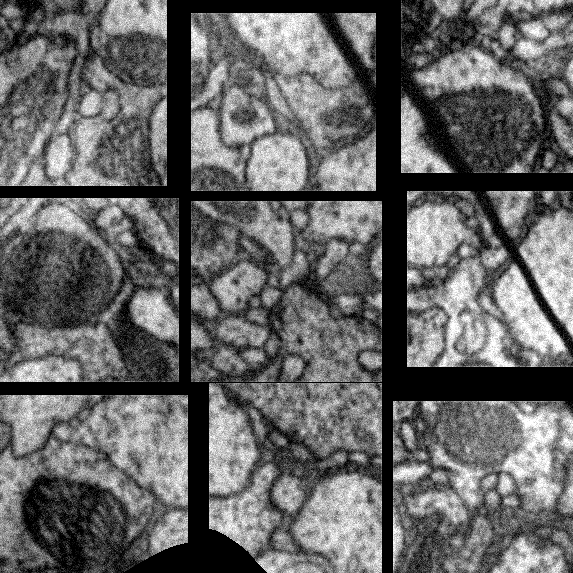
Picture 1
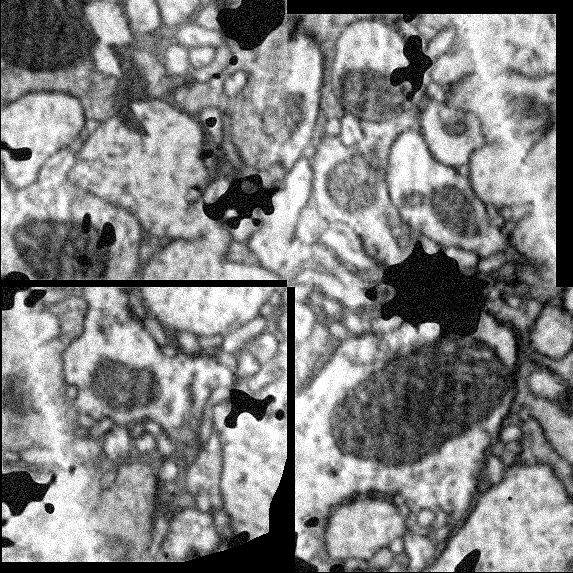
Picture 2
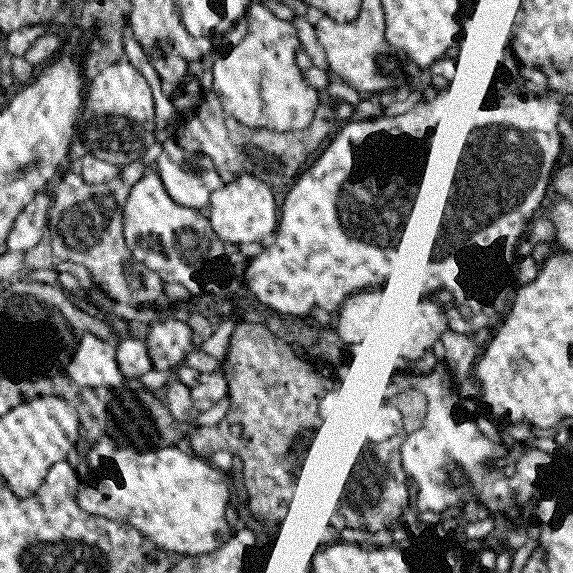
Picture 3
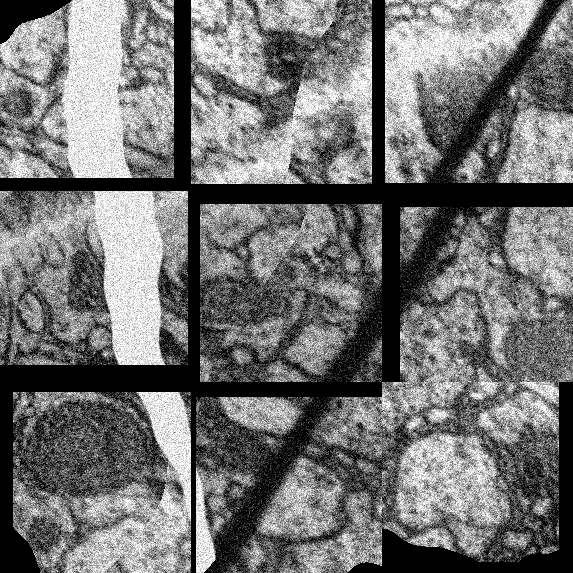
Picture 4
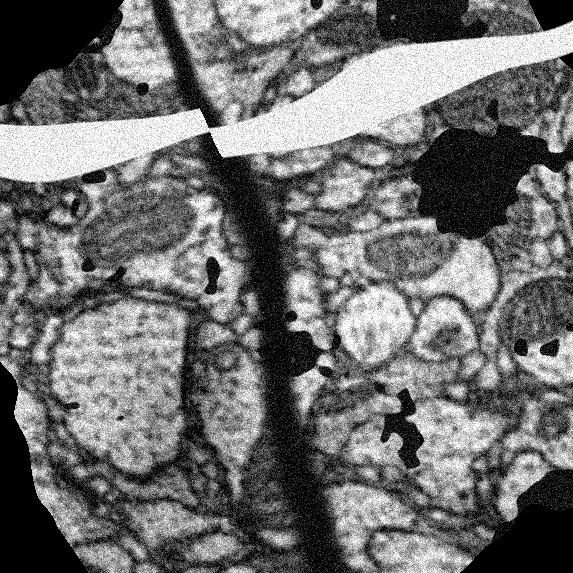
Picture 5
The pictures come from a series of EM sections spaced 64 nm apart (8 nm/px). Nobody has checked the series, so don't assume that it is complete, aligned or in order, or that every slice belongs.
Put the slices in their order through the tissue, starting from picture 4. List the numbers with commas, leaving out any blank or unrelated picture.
4, 1, 5, 2, 3

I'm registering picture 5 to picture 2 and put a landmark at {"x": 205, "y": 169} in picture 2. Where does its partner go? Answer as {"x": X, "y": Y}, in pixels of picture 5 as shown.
{"x": 223, "y": 26}

